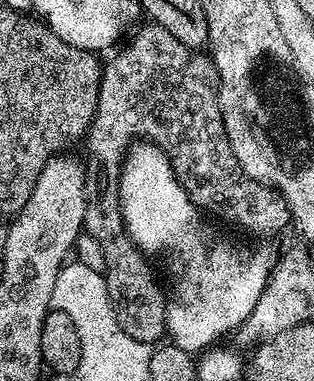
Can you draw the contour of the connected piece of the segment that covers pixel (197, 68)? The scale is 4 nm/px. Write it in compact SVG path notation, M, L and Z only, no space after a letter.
M151 21L145 24L145 27L137 29L136 36L109 63L103 64L100 73L98 105L92 125L86 132L86 140L88 139L88 151L92 154L93 161L100 163L101 173L119 176L122 157L120 153L116 154L118 136L136 135L132 137L151 141L164 150L180 184L201 212L209 216L217 215L228 223L237 223L260 235L276 235L279 231L286 230L292 223L292 214L283 197L273 187L242 177L234 149L230 149L230 141L222 125L222 113L218 105L220 78L211 58L203 50L182 45L162 25Z

